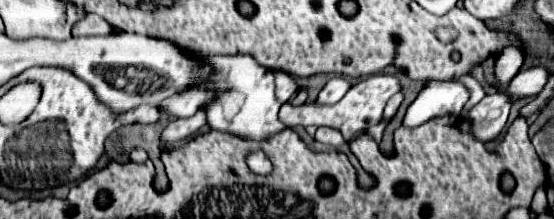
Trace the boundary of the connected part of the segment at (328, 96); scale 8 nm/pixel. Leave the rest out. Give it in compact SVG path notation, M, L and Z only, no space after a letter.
M335 76L335 78L331 78L329 82L327 82L327 86L319 92L319 96L317 96L317 104L321 104L321 106L331 106L337 102L339 102L339 98L341 98L341 88L339 86L345 86L345 92L351 88L351 84L343 78L343 76Z

